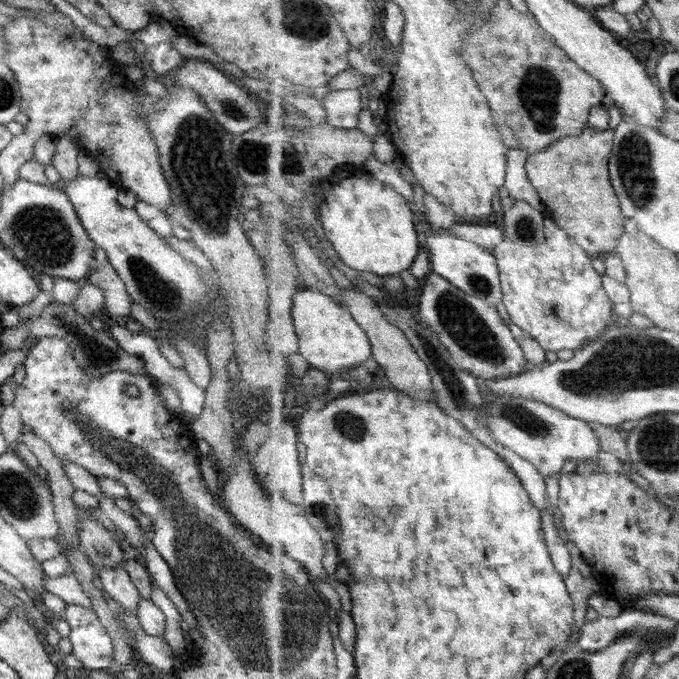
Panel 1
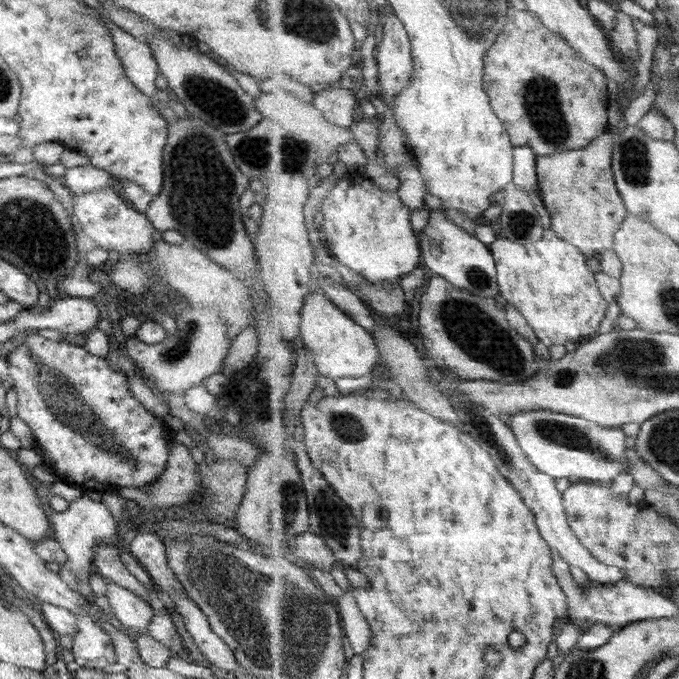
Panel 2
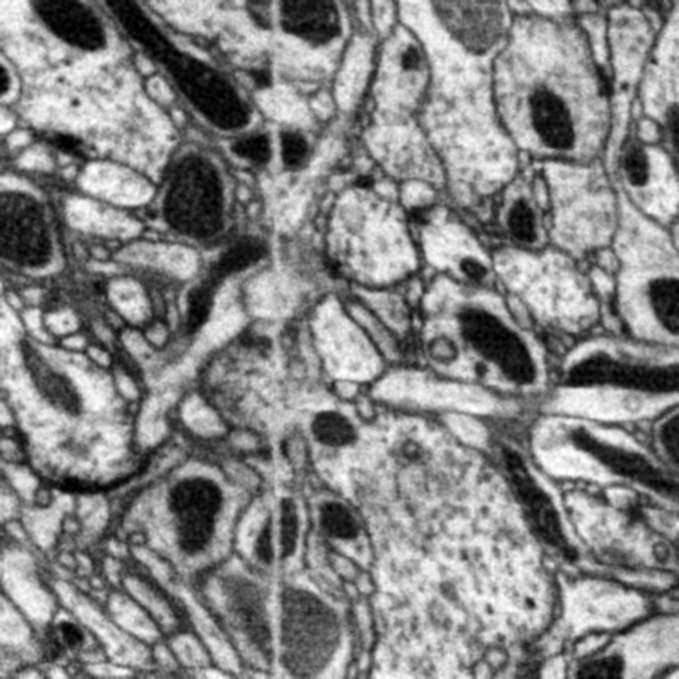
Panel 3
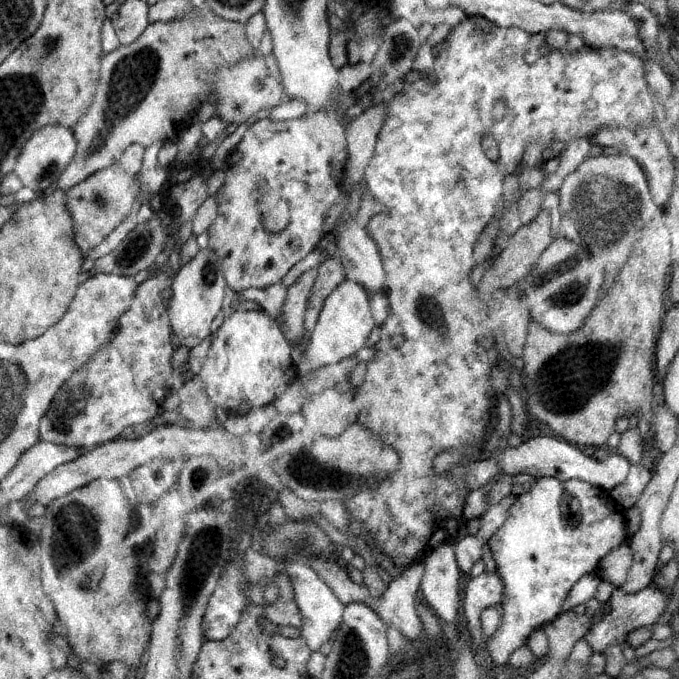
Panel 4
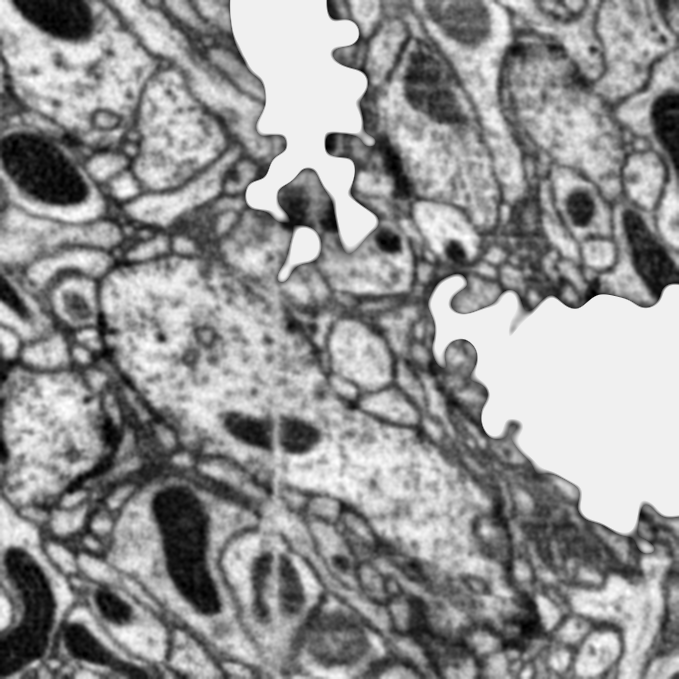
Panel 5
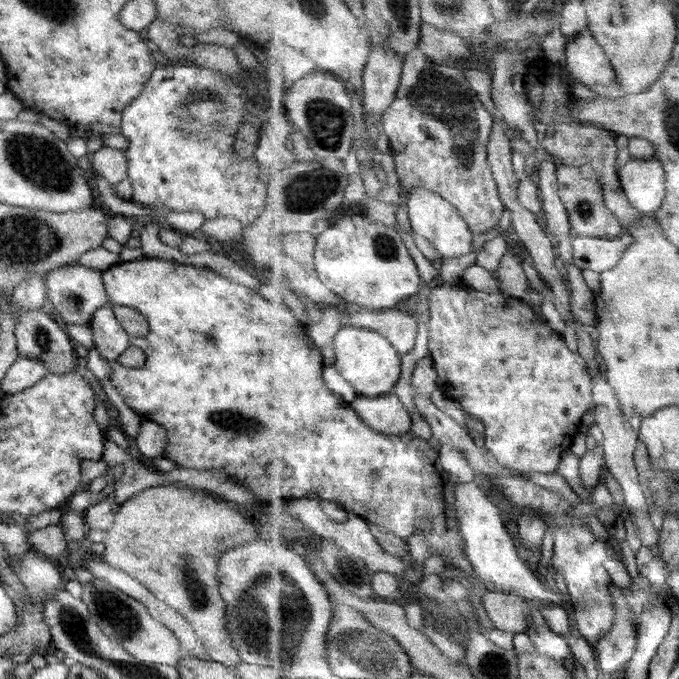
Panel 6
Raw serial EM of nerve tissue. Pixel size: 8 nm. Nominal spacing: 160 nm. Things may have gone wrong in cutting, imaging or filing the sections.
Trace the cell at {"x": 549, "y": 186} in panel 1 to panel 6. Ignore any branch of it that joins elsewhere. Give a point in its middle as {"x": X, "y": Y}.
{"x": 584, "y": 198}

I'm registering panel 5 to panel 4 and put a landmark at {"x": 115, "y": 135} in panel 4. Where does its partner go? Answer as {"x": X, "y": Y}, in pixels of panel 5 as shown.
{"x": 631, "y": 252}

